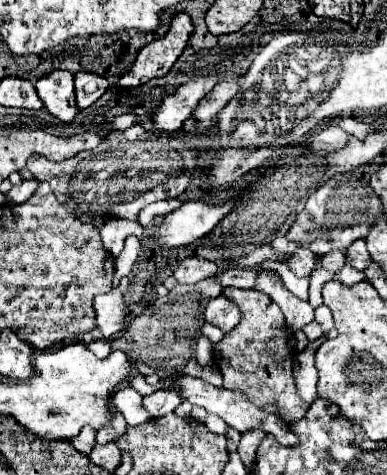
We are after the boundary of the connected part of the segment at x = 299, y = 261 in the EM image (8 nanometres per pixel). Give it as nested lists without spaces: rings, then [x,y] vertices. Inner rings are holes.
[[[307,247],[299,249],[291,259],[289,259],[289,267],[293,269],[293,273],[297,273],[299,277],[309,277],[311,271],[317,267],[317,257],[313,251],[309,251]]]

